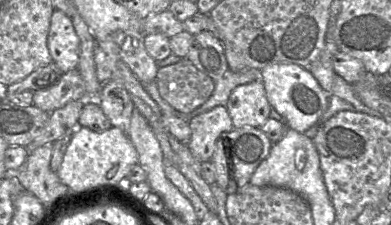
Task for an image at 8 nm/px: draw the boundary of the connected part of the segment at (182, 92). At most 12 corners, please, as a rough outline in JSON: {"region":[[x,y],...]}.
{"region":[[188,58],[160,67],[161,97],[184,114],[214,82]]}

